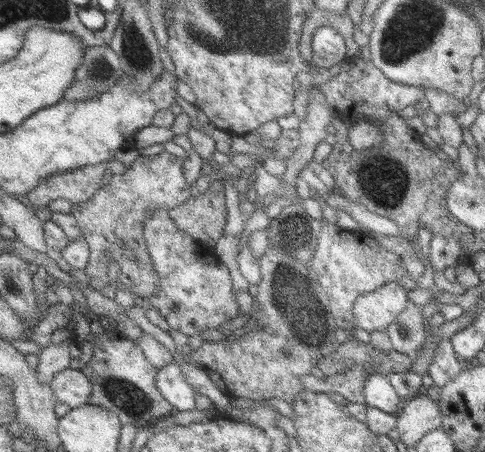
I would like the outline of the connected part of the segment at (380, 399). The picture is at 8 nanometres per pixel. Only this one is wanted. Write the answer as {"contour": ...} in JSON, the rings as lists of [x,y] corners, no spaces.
{"contour":[[[372,374],[363,387],[365,407],[372,406],[389,414],[396,414],[403,401],[389,382],[388,374]]]}

